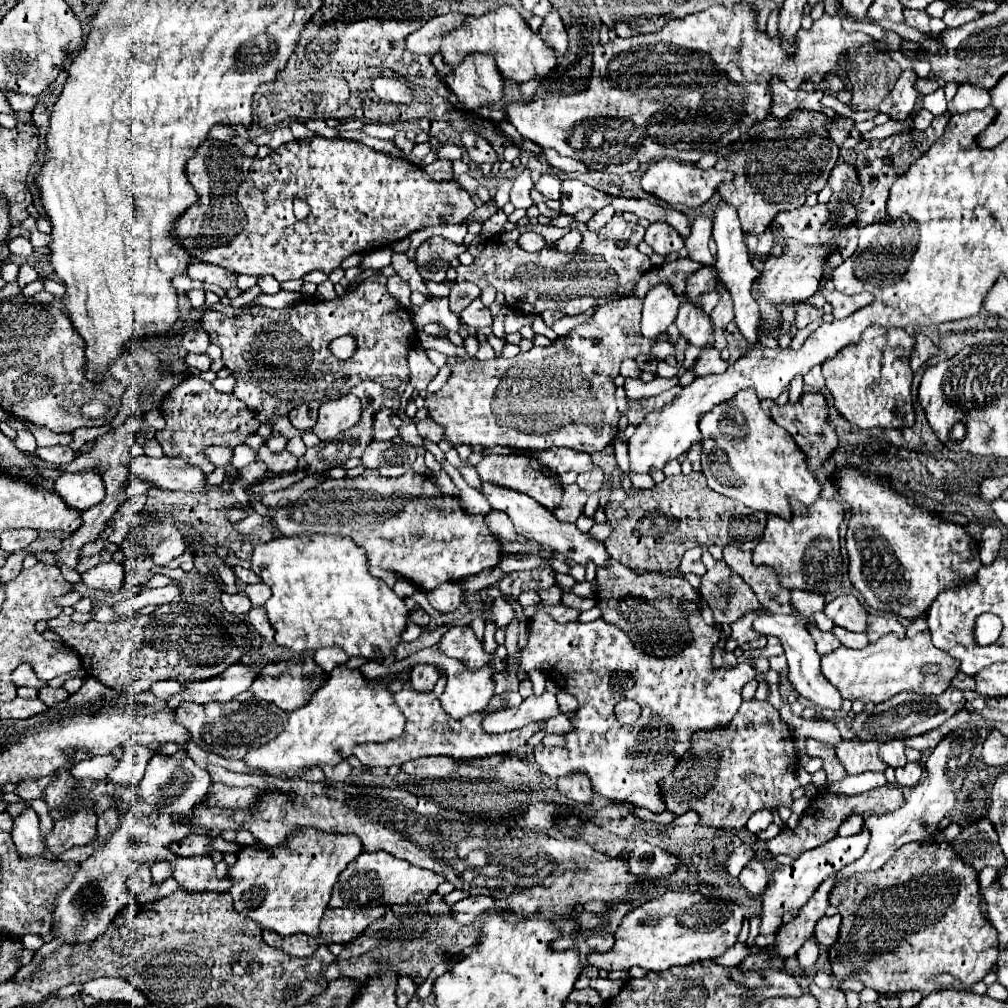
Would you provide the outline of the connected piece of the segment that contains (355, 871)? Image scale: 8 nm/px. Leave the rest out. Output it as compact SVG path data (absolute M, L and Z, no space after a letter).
M361 852L339 876L333 886L329 908L375 908L375 906L421 906L435 892L435 888L445 878L431 872L411 866L405 860L399 860L387 852Z

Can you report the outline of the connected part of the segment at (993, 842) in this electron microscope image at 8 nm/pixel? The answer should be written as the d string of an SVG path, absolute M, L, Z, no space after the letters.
M981 818L975 824L969 824L961 834L949 842L949 846L961 854L965 864L973 866L975 872L981 872L985 866L1001 868L1005 864L1003 850L997 840L995 824L987 818Z

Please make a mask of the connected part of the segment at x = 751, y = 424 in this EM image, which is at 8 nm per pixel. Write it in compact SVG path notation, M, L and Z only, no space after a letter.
M741 390L735 394L733 400L723 402L715 406L711 412L703 414L699 420L699 430L703 434L703 454L701 454L701 466L703 474L707 476L707 486L715 490L717 494L729 496L747 508L761 510L767 514L781 516L785 520L791 520L791 504L789 500L795 498L803 502L805 506L813 504L821 496L821 484L813 478L805 464L805 454L801 448L797 448L797 442L789 432L785 432L781 426L777 426L759 406L759 398L753 390Z

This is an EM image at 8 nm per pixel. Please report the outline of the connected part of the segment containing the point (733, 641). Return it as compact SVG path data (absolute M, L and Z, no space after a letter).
M747 614L747 616L741 616L741 620L737 620L737 622L733 622L731 624L731 634L729 634L729 638L727 638L727 644L725 644L725 650L727 652L733 652L737 646L741 646L741 644L745 644L745 642L751 642L751 640L755 640L759 634L755 632L751 632L751 622L753 622L753 618L755 618L755 614Z

